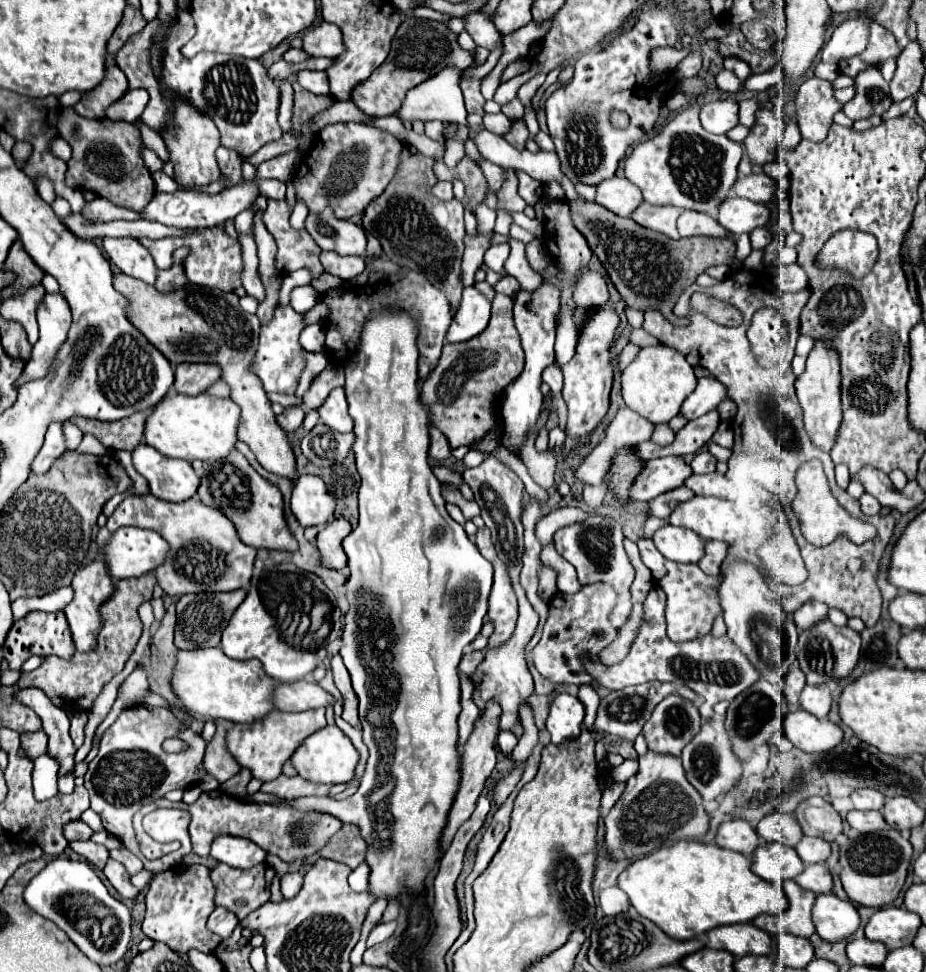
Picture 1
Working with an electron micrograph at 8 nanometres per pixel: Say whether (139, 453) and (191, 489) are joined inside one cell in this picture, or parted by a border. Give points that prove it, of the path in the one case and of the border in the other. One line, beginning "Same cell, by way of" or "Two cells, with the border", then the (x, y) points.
Same cell, by way of (160, 468)

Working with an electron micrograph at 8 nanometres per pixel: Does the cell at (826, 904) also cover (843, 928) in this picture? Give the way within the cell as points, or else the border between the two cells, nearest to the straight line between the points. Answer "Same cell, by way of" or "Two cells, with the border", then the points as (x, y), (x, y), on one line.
Same cell, by way of (836, 915)

